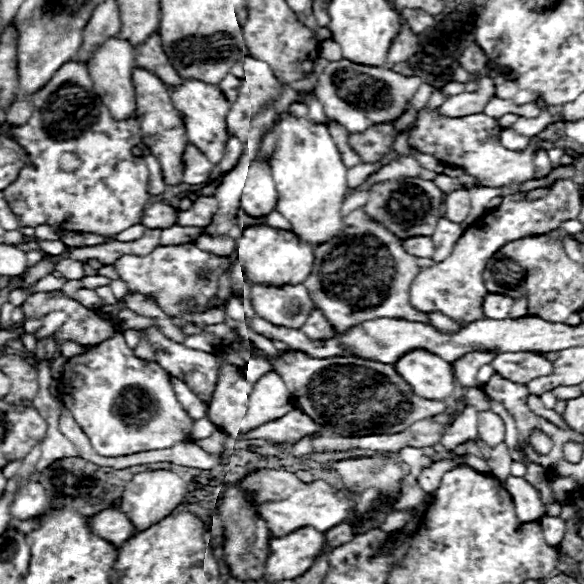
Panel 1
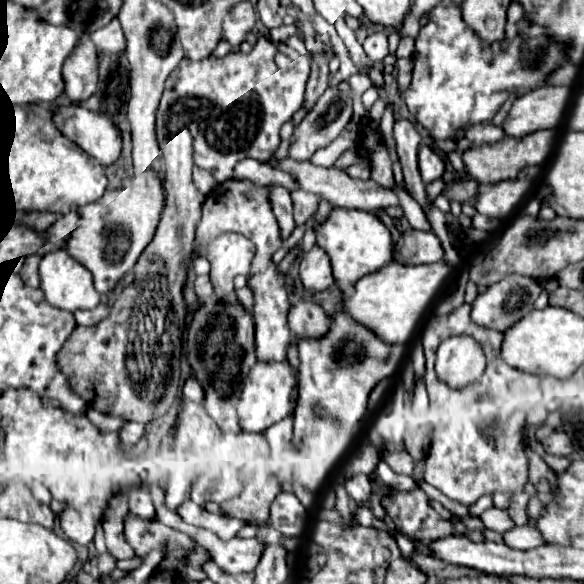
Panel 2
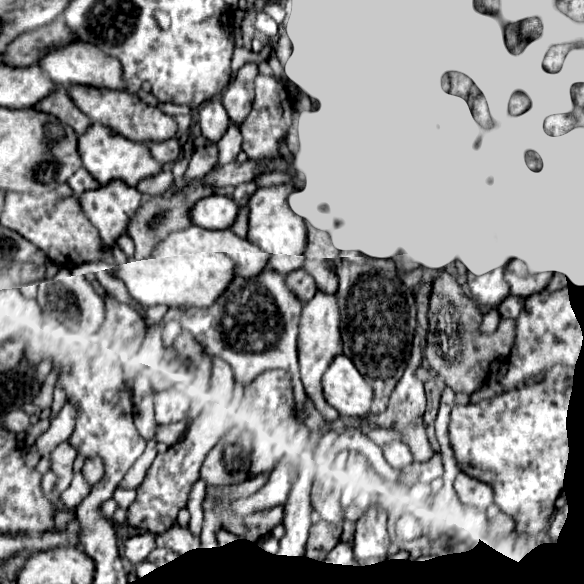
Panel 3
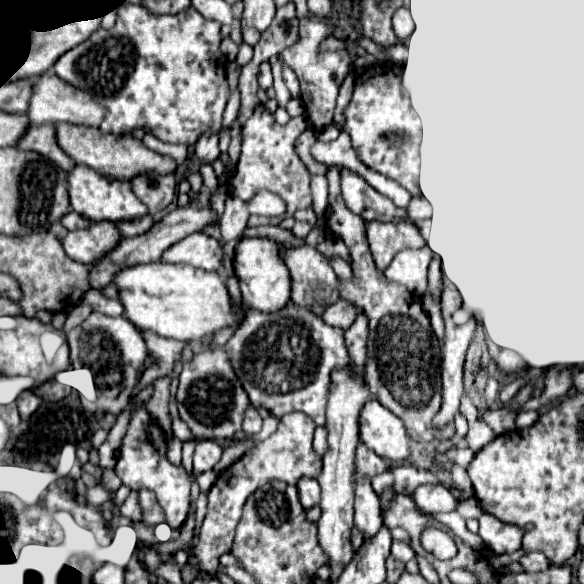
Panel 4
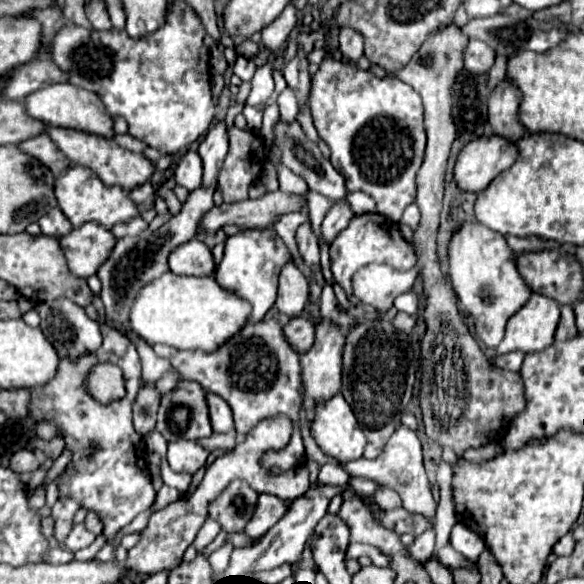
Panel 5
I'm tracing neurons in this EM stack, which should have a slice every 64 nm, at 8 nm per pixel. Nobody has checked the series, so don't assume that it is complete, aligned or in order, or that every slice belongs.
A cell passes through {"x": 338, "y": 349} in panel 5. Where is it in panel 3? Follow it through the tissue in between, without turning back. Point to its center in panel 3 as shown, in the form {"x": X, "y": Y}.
{"x": 318, "y": 343}

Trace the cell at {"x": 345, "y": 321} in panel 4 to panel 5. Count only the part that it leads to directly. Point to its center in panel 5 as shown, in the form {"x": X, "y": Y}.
{"x": 300, "y": 333}

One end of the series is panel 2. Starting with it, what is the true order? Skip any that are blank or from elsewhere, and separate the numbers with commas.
2, 5, 3, 1, 4

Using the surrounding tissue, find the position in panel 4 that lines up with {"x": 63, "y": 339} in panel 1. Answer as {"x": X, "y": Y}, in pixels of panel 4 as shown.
{"x": 336, "y": 65}

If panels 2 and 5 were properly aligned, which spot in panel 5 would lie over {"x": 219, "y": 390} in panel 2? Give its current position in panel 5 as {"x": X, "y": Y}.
{"x": 376, "y": 420}

